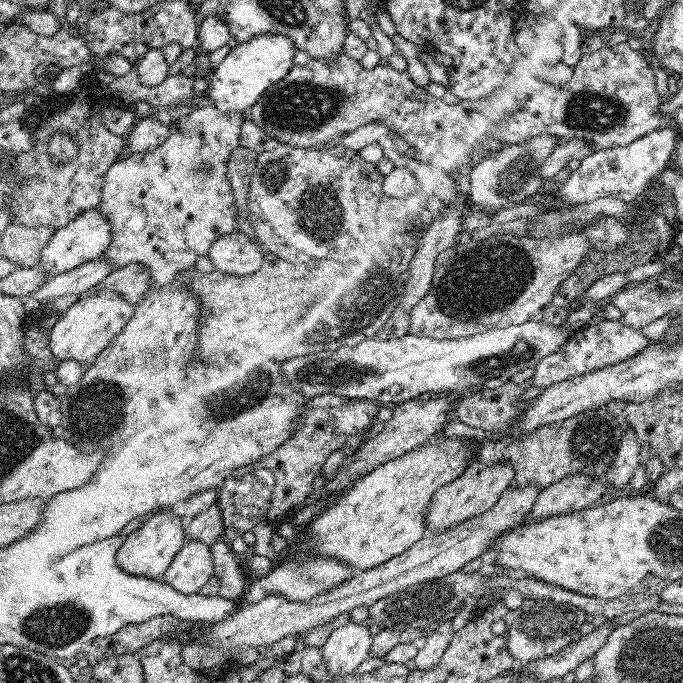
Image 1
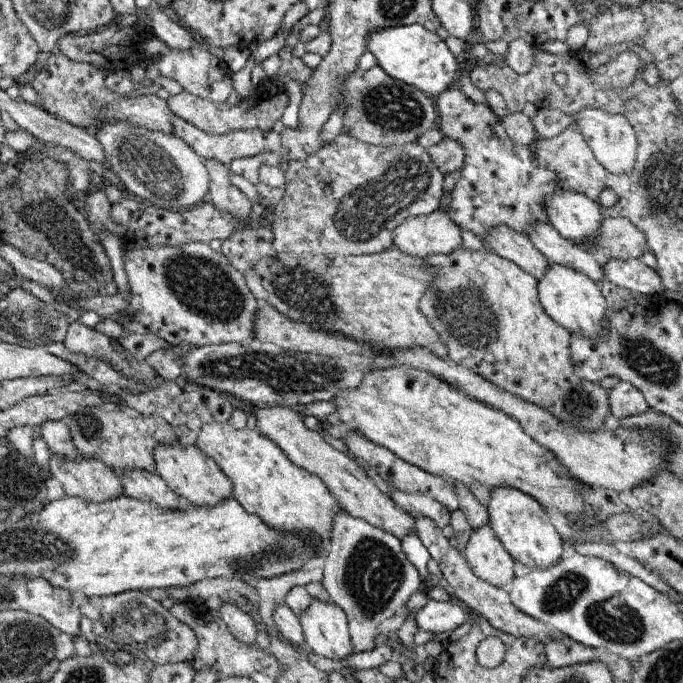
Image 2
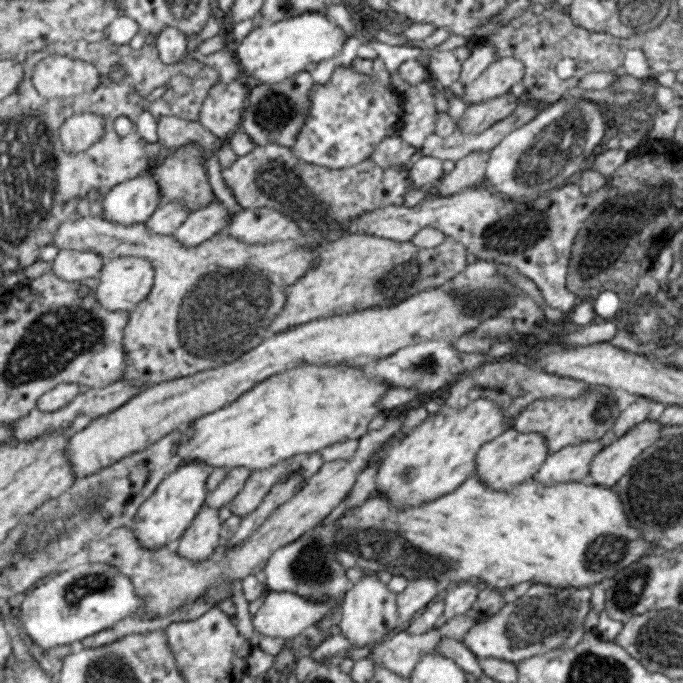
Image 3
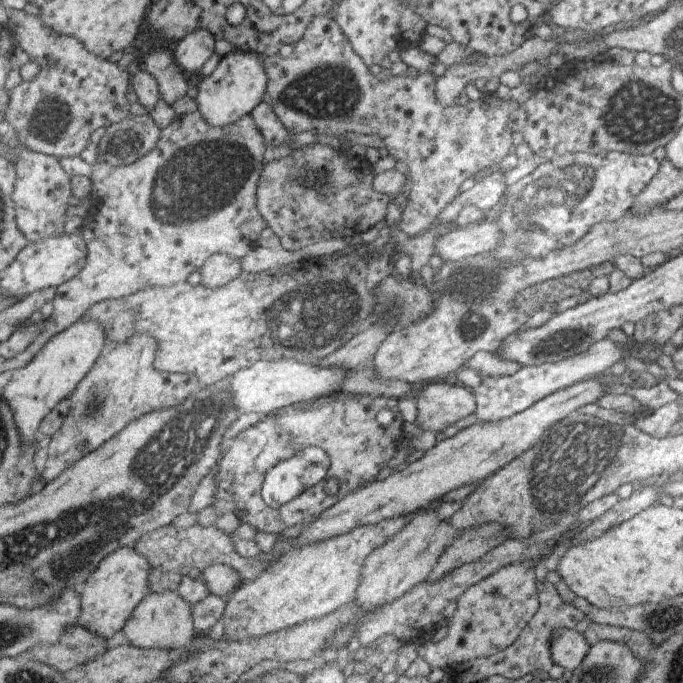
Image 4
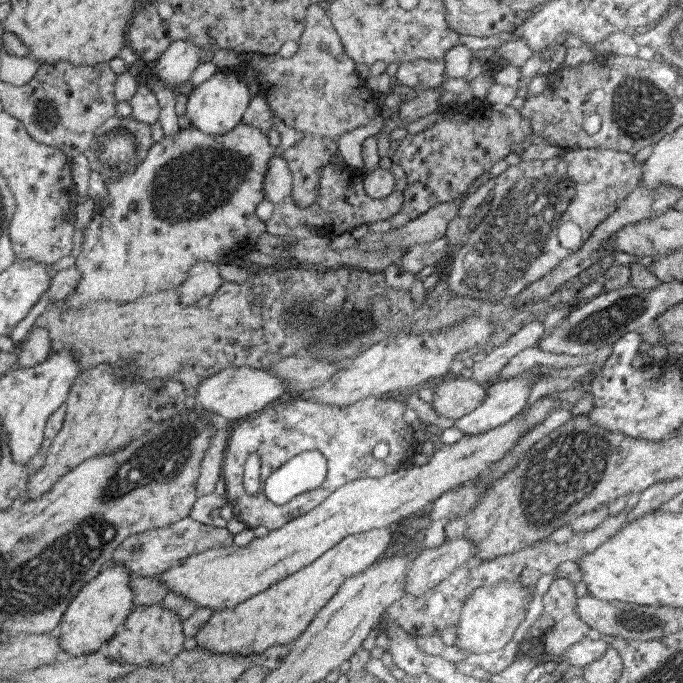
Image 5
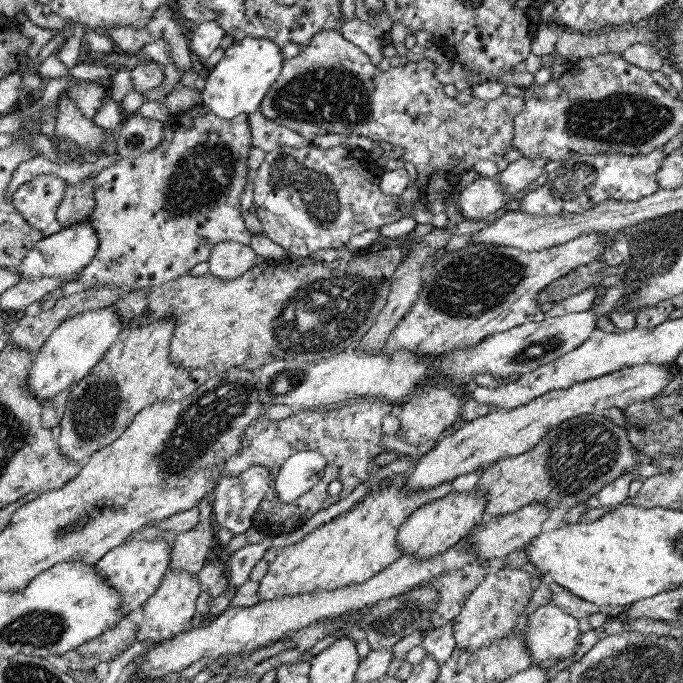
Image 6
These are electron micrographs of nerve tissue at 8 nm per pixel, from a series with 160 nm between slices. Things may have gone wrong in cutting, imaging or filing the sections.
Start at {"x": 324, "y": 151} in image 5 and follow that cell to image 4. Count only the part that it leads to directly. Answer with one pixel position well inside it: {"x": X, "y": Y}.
{"x": 323, "y": 88}

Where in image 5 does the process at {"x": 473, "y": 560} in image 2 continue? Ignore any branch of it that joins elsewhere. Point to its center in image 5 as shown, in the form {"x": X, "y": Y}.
{"x": 155, "y": 636}

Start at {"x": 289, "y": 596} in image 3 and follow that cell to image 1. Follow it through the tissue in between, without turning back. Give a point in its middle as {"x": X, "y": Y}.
{"x": 88, "y": 597}

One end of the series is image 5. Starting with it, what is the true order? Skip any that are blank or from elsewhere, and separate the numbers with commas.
5, 4, 6, 1, 2, 3

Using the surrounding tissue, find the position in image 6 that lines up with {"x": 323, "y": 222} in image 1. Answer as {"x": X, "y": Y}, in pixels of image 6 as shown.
{"x": 327, "y": 218}

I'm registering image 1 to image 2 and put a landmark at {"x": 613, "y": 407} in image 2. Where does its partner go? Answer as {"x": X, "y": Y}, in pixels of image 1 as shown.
{"x": 65, "y": 411}

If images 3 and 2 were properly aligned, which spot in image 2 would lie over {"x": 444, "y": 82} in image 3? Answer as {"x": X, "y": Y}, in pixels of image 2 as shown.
{"x": 238, "y": 82}

